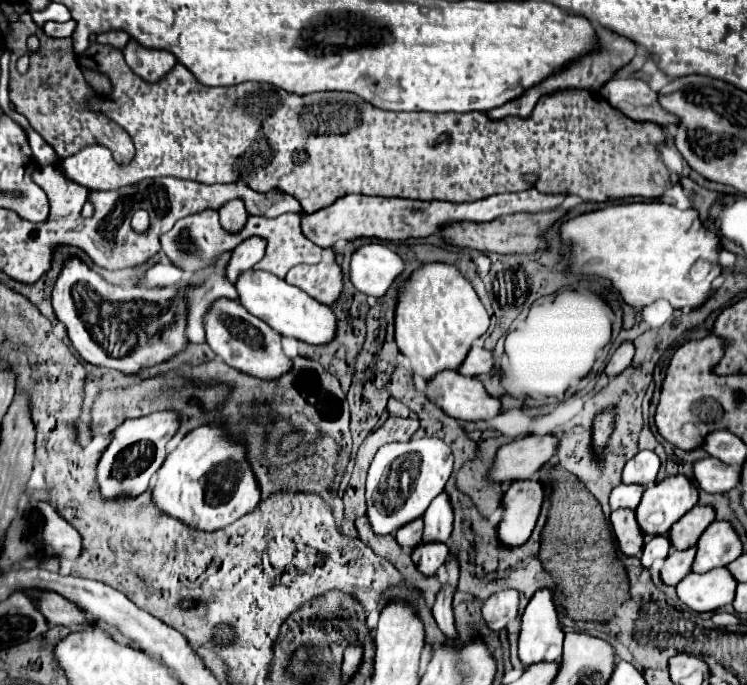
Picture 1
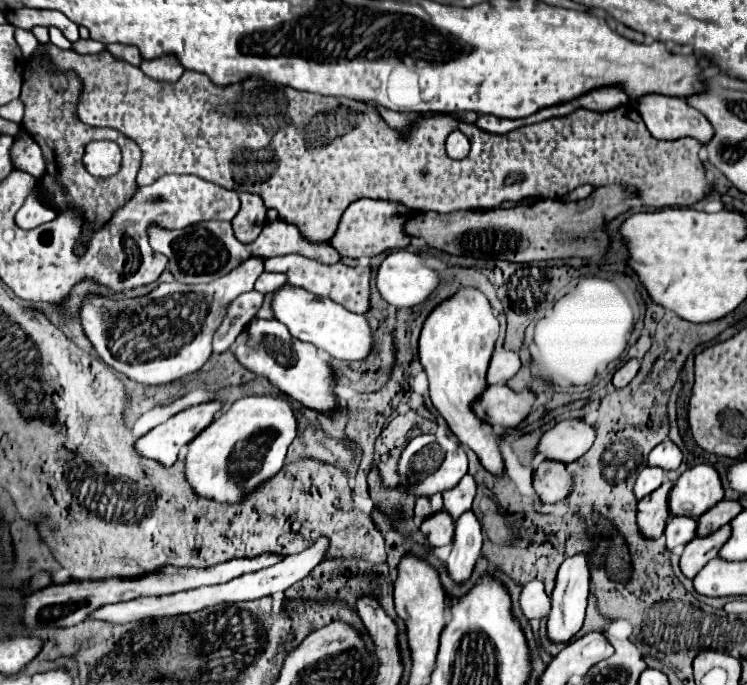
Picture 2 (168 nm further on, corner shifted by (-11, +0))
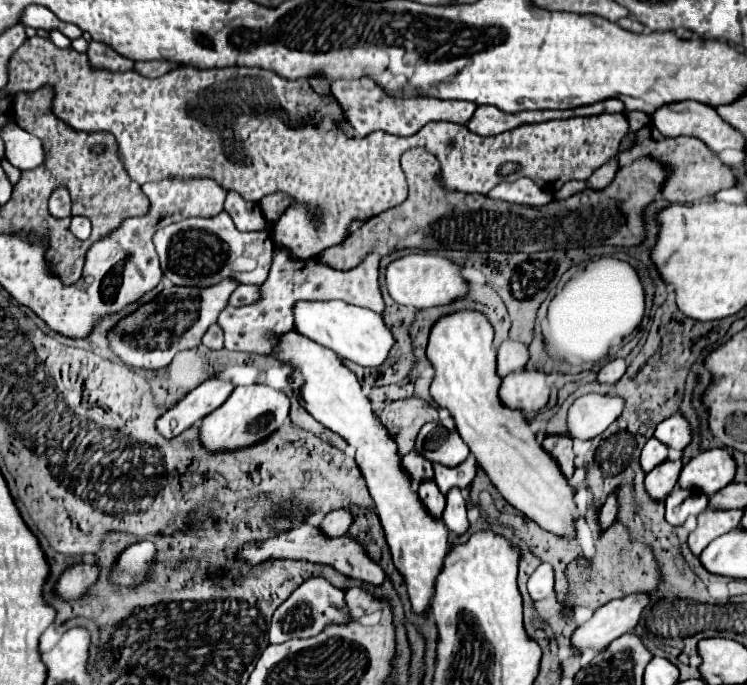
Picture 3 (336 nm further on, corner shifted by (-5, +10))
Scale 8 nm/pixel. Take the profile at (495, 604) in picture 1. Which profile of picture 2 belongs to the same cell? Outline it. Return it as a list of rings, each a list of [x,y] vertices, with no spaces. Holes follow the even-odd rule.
[[[530,581],[522,587],[520,609],[526,619],[544,619],[548,615],[550,599],[544,593],[544,585],[540,581]]]

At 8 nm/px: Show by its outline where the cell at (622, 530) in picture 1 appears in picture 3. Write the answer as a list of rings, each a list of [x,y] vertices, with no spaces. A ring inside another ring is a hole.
[[[666,459],[646,475],[646,491],[654,499],[664,499],[676,487],[680,471],[682,471],[682,459],[676,461]]]

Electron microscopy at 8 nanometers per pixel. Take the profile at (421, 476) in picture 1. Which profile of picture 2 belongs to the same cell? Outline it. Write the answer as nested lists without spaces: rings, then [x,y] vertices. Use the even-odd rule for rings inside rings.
[[[420,435],[408,443],[408,447],[400,453],[396,473],[398,477],[406,477],[410,485],[410,495],[434,495],[448,491],[458,485],[458,481],[468,471],[468,459],[464,449],[450,437],[436,437],[436,435]]]

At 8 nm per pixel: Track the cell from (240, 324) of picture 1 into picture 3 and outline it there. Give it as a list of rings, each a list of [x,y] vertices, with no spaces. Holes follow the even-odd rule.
[[[296,331],[286,333],[280,341],[282,343],[274,357],[294,367],[290,385],[296,393],[300,393],[300,405],[316,421],[338,433],[342,439],[348,441],[350,447],[356,449],[356,463],[362,469],[362,475],[374,499],[376,513],[384,527],[394,565],[406,579],[412,609],[416,613],[424,613],[432,603],[434,581],[448,553],[448,529],[444,521],[438,517],[430,517],[422,501],[418,501],[418,493],[412,491],[410,475],[406,473],[406,469],[402,467],[402,459],[398,457],[398,445],[394,445],[394,439],[390,437],[390,433],[386,433],[382,421],[372,413],[372,405],[362,395],[356,375],[342,365],[336,353]]]

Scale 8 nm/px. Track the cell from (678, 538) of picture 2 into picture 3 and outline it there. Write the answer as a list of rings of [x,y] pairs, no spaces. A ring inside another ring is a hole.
[[[674,487],[674,491],[664,501],[666,521],[670,525],[682,525],[690,515],[700,515],[708,505],[708,497],[704,493],[680,487]]]

